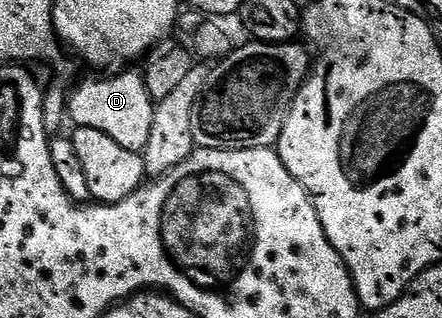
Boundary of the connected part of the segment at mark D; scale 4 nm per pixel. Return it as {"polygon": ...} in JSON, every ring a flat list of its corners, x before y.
{"polygon":[[116,71,111,75,100,75,97,81,82,82,68,97,68,117,73,126,102,131,102,135,110,135,114,143,126,147,126,151,143,154,146,143,150,143,156,105,148,94,143,72,124,72,128,71]]}

